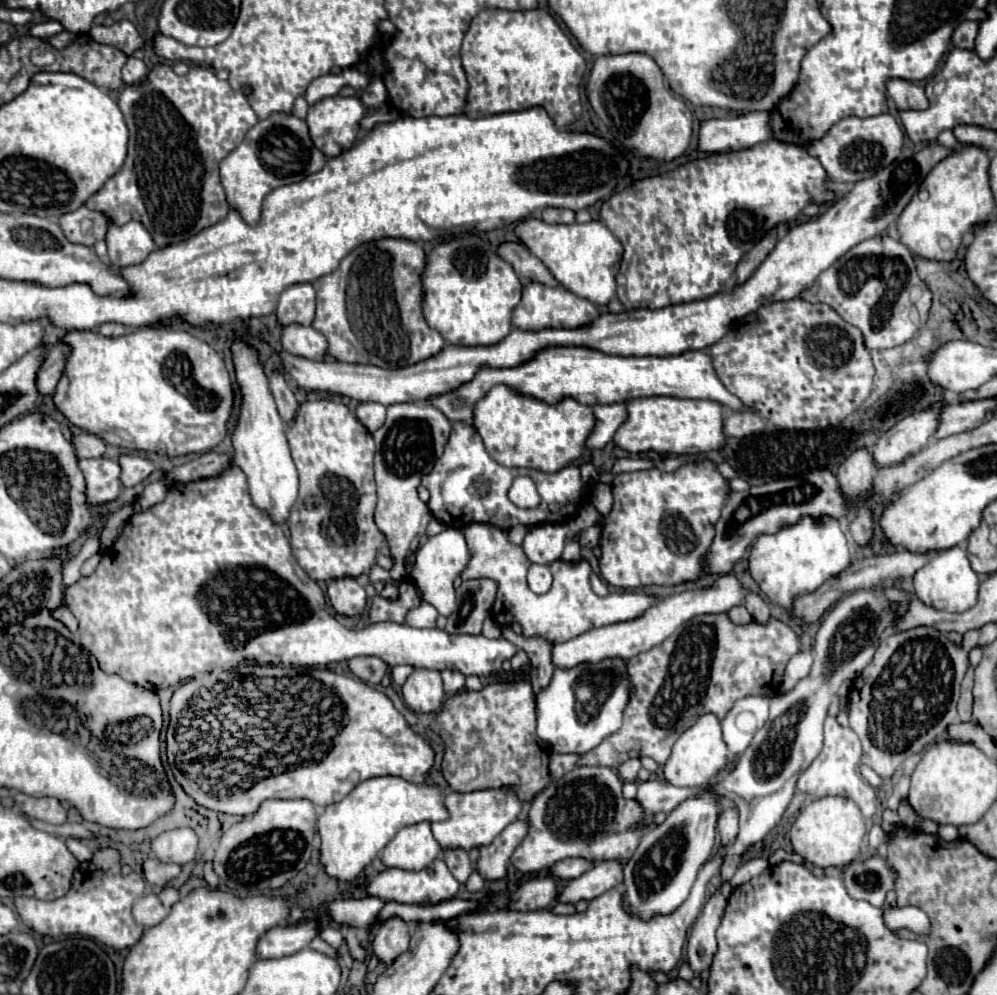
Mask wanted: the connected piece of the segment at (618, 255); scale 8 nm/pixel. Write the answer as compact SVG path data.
M526 219L516 227L516 235L530 249L530 253L550 269L554 279L574 295L584 297L594 305L608 305L616 295L616 275L622 261L622 243L608 231L602 221L550 225L542 219Z

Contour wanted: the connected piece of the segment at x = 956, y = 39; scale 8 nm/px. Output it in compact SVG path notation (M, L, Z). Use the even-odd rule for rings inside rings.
M962 21L952 35L952 45L960 47L960 49L974 49L974 39L978 35L978 27L980 27L978 21Z

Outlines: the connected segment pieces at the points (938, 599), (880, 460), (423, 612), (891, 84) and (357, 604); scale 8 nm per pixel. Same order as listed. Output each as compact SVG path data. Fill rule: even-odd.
M960 547L934 553L934 559L930 559L930 563L926 563L926 567L918 569L914 575L916 597L928 607L934 607L938 611L950 611L950 613L962 613L974 607L978 597L978 585L980 585L978 575L972 571L966 551Z
M946 401L934 403L924 411L916 411L898 421L886 433L882 433L876 449L872 451L876 465L890 467L926 447L934 439L934 433L940 423L940 409L944 405Z
M422 601L420 607L412 609L406 617L406 623L410 627L436 627L436 617L438 617L438 611L434 605Z
M890 79L886 83L886 93L894 99L898 109L926 109L928 99L924 87L906 79Z
M342 577L328 583L332 607L348 617L360 615L366 609L365 586L354 577Z

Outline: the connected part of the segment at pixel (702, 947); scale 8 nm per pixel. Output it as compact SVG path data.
M716 891L716 895L712 895L710 901L704 905L702 915L696 919L690 931L686 955L696 975L706 971L712 963L712 957L716 953L716 929L720 927L724 909L726 909L726 899L722 897L720 891Z

